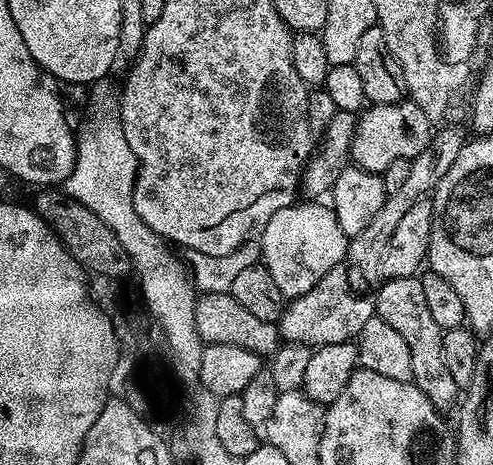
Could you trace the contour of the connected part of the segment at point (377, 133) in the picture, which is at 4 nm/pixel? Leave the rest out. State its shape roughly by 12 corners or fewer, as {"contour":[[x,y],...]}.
{"contour":[[407,97],[365,106],[351,162],[380,175],[416,159],[434,125]]}

